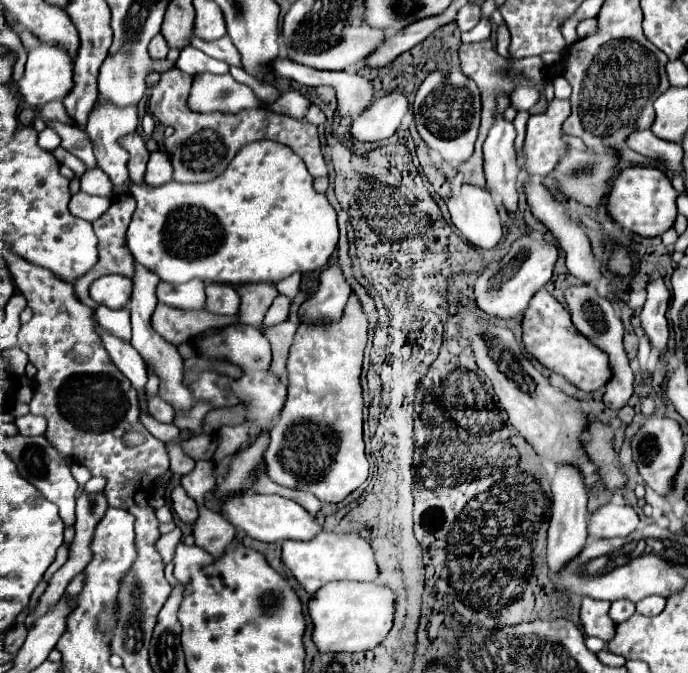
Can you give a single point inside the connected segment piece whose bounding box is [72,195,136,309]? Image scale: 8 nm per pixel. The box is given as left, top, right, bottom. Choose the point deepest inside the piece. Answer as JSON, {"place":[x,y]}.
{"place":[110,229]}

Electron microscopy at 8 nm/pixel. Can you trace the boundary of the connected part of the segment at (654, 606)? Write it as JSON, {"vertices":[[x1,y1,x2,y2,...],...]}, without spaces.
{"vertices":[[652,595,652,597,646,597,646,599,638,601,636,603,636,611,642,613,642,615,658,615,664,609,664,605,666,605,664,597]]}

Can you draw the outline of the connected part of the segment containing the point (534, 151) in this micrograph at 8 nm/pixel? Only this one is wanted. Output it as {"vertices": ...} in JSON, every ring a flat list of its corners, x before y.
{"vertices":[[552,99,540,115,530,115,526,129,526,171,534,177,548,175,568,153,568,143,562,139,562,123,570,115,568,99]]}

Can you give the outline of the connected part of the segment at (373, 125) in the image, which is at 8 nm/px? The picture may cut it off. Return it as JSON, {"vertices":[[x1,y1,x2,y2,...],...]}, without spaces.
{"vertices":[[390,93,376,99,364,115,356,117,350,127,350,137,362,143,374,143,388,139,396,133,404,113,408,111,408,101,402,93]]}

